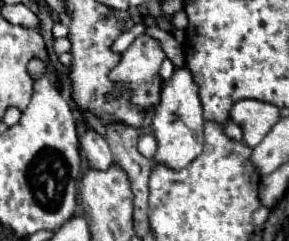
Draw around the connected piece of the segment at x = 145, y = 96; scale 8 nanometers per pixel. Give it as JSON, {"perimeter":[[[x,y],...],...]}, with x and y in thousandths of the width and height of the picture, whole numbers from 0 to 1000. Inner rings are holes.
{"perimeter":[[[488,141],[467,158],[467,174],[419,224],[419,249],[412,266],[377,299],[377,324],[391,340],[419,340],[433,349],[433,365],[453,390],[453,432],[460,440],[488,440],[495,465],[536,448],[550,432],[550,382],[557,382],[557,315],[550,315],[550,282],[557,282],[557,257],[571,249],[571,216],[557,199],[557,174],[522,158],[516,141]]]}

